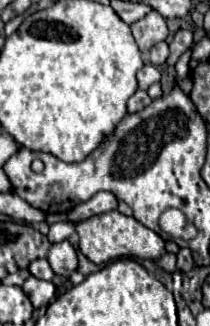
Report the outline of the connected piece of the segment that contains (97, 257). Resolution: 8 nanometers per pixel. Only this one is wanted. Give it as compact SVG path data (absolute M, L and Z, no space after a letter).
M118 211L94 215L90 219L82 219L74 223L74 229L80 237L80 251L92 261L92 263L106 263L118 257L136 257L136 259L160 259L164 251L164 241L158 237L152 229L140 225L134 217L126 217Z

